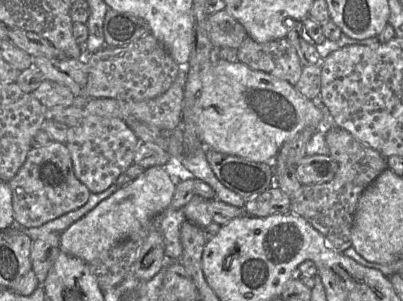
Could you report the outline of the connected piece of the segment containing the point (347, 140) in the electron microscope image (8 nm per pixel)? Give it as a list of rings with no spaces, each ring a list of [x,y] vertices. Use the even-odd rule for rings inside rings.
[[[332,126],[325,133],[325,141],[329,155],[338,163],[338,170],[329,182],[301,185],[297,195],[292,198],[290,212],[303,217],[326,238],[334,250],[342,253],[352,247],[351,228],[359,197],[387,169],[387,161],[377,150],[338,126]]]

